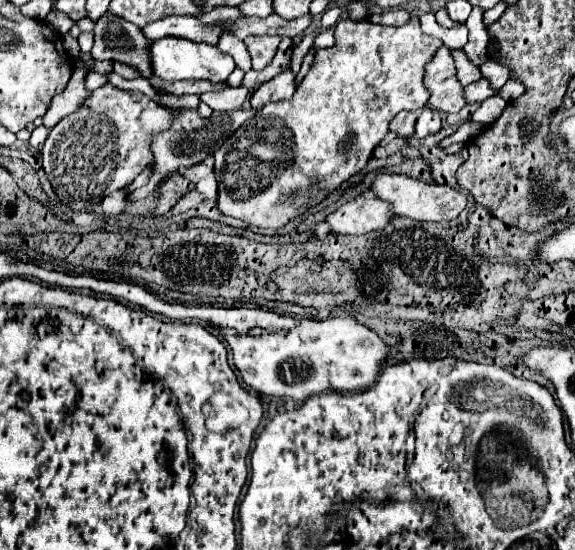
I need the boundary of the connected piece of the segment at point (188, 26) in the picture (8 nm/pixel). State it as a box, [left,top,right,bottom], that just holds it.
[143,16,223,44]

